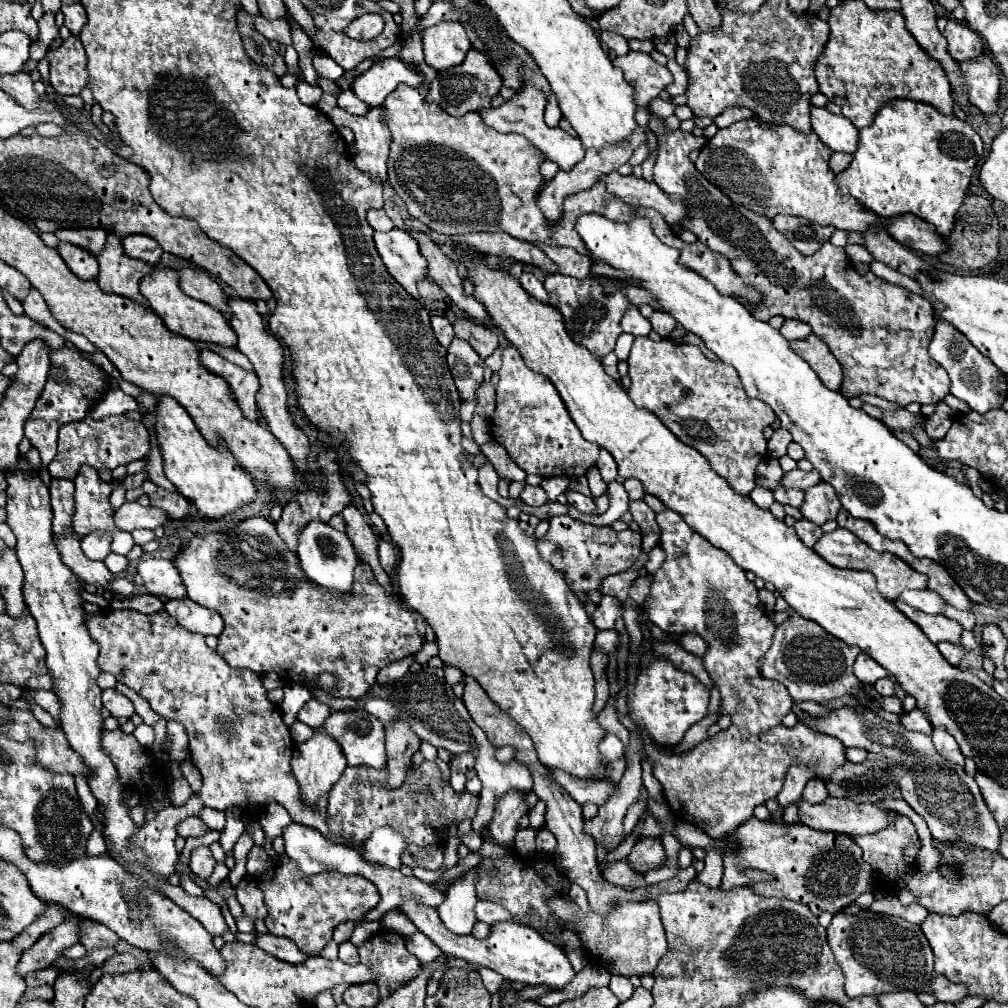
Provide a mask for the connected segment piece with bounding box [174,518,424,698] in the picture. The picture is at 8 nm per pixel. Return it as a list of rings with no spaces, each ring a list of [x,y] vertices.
[[[248,518],[224,534],[218,532],[204,538],[196,536],[188,548],[178,554],[174,564],[182,576],[190,600],[222,614],[226,626],[218,636],[216,652],[234,668],[246,668],[256,674],[276,672],[282,680],[298,682],[308,688],[316,686],[312,682],[316,674],[330,670],[332,674],[340,676],[342,684],[340,694],[334,694],[336,698],[360,698],[376,682],[380,668],[416,654],[424,644],[424,638],[416,630],[412,612],[374,580],[368,564],[358,564],[354,588],[348,598],[334,596],[330,590],[320,590],[320,586],[316,586],[304,574],[304,570],[300,570],[296,554],[284,546],[274,522],[266,518]]]

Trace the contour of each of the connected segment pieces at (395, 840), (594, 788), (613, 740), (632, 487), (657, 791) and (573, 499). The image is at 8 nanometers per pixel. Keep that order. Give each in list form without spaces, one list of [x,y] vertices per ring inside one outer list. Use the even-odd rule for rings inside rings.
[[[382,826],[372,832],[372,836],[364,842],[364,858],[368,862],[378,862],[388,868],[402,866],[402,854],[406,850],[406,840],[392,826]]]
[[[550,770],[550,778],[564,788],[578,804],[594,802],[602,806],[612,794],[614,794],[614,784],[612,782],[594,782],[586,778],[576,778],[566,774],[564,770]]]
[[[607,734],[599,744],[598,748],[605,762],[611,762],[612,760],[624,755],[623,743],[613,734]]]
[[[628,478],[626,482],[624,482],[624,488],[628,490],[628,496],[630,496],[630,500],[642,500],[644,496],[646,496],[646,490],[644,490],[644,486],[636,480],[636,478]]]
[[[644,759],[642,762],[642,780],[644,780],[644,786],[648,790],[648,796],[654,798],[654,800],[662,800],[662,786],[660,782],[652,775],[652,765]]]
[[[566,490],[566,496],[568,496],[568,504],[576,506],[580,512],[584,512],[584,514],[594,514],[596,512],[596,504],[590,496],[584,496],[580,492],[570,492],[570,490]]]

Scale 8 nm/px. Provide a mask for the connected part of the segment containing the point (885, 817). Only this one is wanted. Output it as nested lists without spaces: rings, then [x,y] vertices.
[[[804,798],[796,802],[802,824],[814,830],[838,832],[838,834],[872,834],[892,822],[888,810],[874,804],[856,804],[846,798],[830,798],[828,806],[812,806]]]

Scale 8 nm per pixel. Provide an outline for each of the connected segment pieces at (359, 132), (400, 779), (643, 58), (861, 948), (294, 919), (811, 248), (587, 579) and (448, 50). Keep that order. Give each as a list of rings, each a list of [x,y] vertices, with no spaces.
[[[382,106],[372,108],[366,116],[354,116],[336,107],[328,116],[337,128],[352,128],[356,136],[354,140],[356,168],[368,172],[372,178],[386,180],[390,132],[388,126],[384,126],[384,122],[380,120],[380,114],[382,114]]]
[[[392,722],[392,726],[386,726],[386,750],[388,750],[388,788],[400,788],[406,780],[408,768],[412,764],[414,752],[418,752],[420,740],[404,726],[404,722]]]
[[[628,52],[626,56],[618,56],[614,66],[622,68],[626,82],[634,86],[634,100],[642,108],[648,108],[650,100],[654,98],[650,92],[662,92],[666,84],[672,82],[670,70],[654,62],[644,52]]]
[[[860,912],[836,914],[828,926],[828,944],[844,974],[844,992],[850,998],[880,996],[888,992],[922,990],[934,974],[934,958],[920,926],[902,918]]]
[[[294,860],[256,876],[256,886],[264,892],[264,902],[268,908],[268,932],[294,940],[298,948],[310,956],[320,954],[320,950],[332,940],[332,930],[340,922],[358,920],[380,902],[376,886],[364,876],[344,876],[340,872],[306,876]]]
[[[780,214],[774,220],[774,228],[792,242],[792,246],[802,252],[804,256],[810,256],[818,250],[818,246],[822,246],[822,242],[830,240],[832,232],[836,230],[834,226],[818,226],[808,222],[806,218],[798,218],[798,216],[788,216],[788,214]]]
[[[564,516],[550,518],[550,528],[546,536],[540,540],[538,550],[552,566],[566,574],[566,582],[574,592],[592,592],[600,590],[602,580],[610,574],[618,574],[630,568],[640,556],[640,534],[634,530],[616,532],[610,526],[592,526],[580,520]]]
[[[440,22],[422,32],[424,58],[434,70],[446,70],[464,62],[472,48],[460,22]]]

